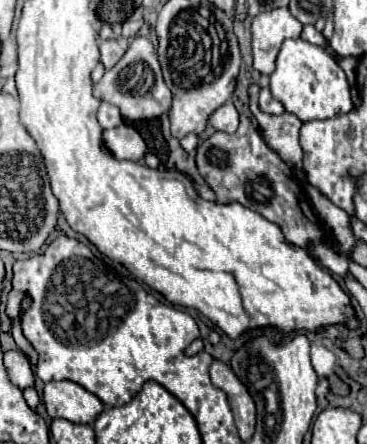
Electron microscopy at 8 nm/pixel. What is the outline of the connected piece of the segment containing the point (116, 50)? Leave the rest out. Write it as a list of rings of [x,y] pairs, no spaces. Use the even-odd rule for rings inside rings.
[[[108,39],[108,41],[100,41],[100,53],[102,53],[102,63],[106,69],[114,67],[122,55],[126,53],[126,45],[118,39]]]

